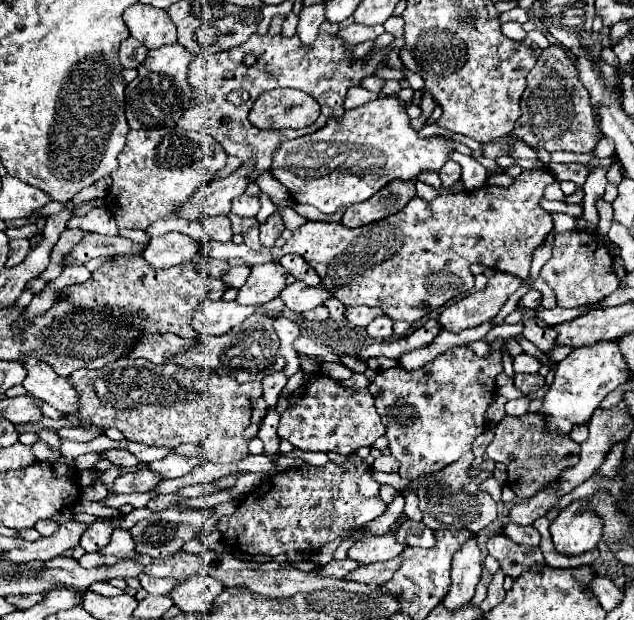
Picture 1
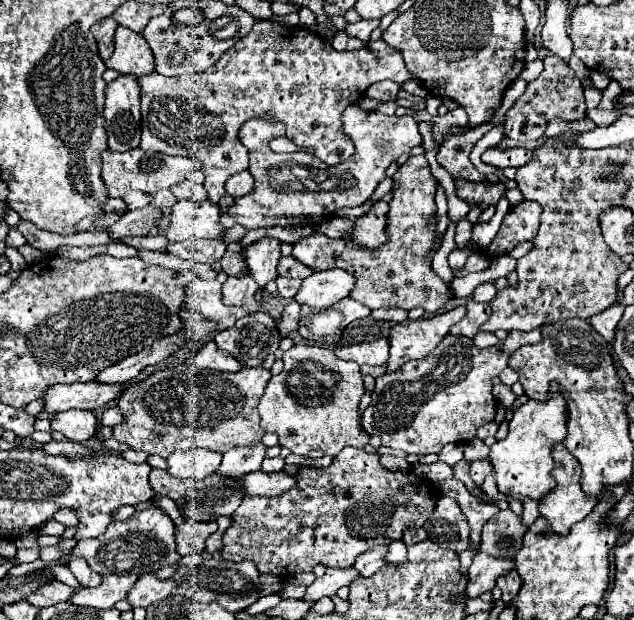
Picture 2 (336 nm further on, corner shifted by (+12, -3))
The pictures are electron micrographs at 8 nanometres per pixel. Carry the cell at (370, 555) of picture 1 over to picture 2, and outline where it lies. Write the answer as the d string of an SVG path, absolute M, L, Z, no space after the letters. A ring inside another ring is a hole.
M346 567L346 569L328 569L322 577L318 577L306 591L304 599L306 601L320 601L322 597L334 597L336 591L344 585L350 585L356 579L356 569Z

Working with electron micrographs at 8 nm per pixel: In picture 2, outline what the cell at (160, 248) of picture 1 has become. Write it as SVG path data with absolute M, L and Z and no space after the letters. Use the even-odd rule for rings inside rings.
M178 201L170 211L170 225L166 239L170 243L188 239L222 239L224 229L220 227L218 205L204 201Z

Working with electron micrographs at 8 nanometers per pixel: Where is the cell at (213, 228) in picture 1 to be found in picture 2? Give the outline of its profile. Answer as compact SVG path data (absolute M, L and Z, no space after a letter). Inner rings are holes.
M226 251L224 255L222 255L222 259L220 259L220 265L222 265L222 271L226 273L226 275L240 275L240 273L244 273L244 259L240 259L240 253L230 253L230 251Z

